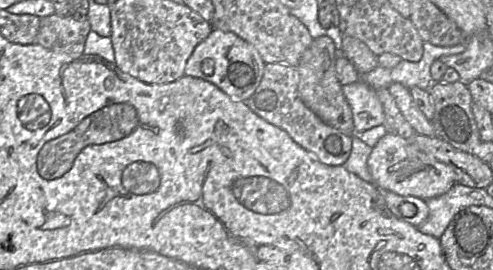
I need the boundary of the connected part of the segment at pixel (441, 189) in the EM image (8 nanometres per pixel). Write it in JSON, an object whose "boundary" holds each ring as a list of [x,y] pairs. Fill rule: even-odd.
{"boundary":[[[386,133],[372,148],[367,166],[372,183],[380,190],[423,200],[440,196],[457,183],[456,173],[450,166],[420,151],[411,140],[390,133]]]}

